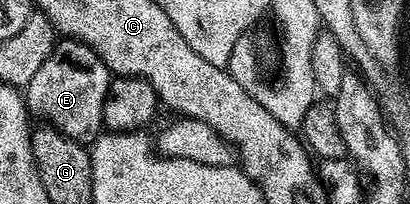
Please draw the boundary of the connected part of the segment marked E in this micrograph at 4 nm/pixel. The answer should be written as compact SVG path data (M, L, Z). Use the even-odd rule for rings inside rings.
M61 39L54 45L51 55L47 55L43 67L35 71L31 83L24 86L23 96L30 114L37 116L38 113L42 122L71 139L84 142L85 137L92 138L102 132L103 99L110 80L109 68L91 47L82 41Z

